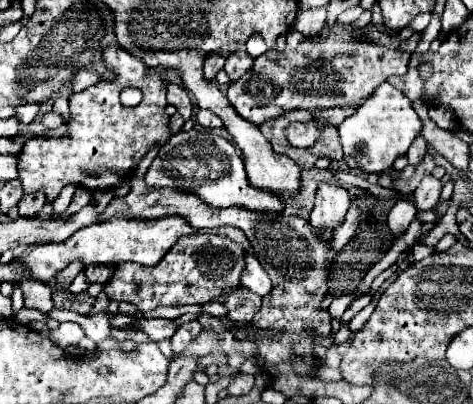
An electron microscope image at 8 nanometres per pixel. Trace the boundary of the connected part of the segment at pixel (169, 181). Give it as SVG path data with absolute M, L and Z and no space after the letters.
M205 129L207 135L203 139L195 139L191 143L181 145L177 157L161 157L157 155L147 169L143 181L147 187L171 187L171 189L183 189L187 193L197 195L201 201L207 205L217 205L217 207L243 207L249 211L265 211L265 213L285 213L287 205L283 197L277 197L271 191L263 191L257 187L251 187L247 179L247 171L241 165L233 165L231 157L241 157L237 147L227 141L221 135L215 135L213 131Z

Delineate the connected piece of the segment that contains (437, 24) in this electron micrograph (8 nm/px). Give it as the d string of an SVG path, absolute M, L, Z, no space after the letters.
M433 15L433 17L431 17L429 27L425 29L425 33L423 33L421 41L419 41L417 51L419 51L419 53L429 51L429 43L431 43L431 41L433 41L433 39L435 39L439 33L441 33L441 15Z

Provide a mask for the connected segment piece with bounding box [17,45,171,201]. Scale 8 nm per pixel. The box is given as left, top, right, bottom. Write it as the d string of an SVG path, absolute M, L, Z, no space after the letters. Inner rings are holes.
M115 45L105 47L103 59L105 65L117 73L117 79L99 81L97 85L69 97L69 133L63 137L51 138L39 137L39 133L35 133L25 141L17 161L19 181L25 193L41 189L45 191L47 199L53 201L69 183L77 183L85 189L113 189L139 165L141 157L153 143L163 145L171 137L167 131L169 117L165 115L167 101L165 83L161 81L161 77L153 69L143 65L139 57ZM125 87L141 89L141 105L123 107L119 103L119 93Z

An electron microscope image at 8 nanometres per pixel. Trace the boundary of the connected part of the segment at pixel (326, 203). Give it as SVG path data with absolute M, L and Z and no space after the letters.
M321 181L317 189L315 207L309 215L313 229L335 229L343 221L349 209L349 201L351 195L347 189L329 181Z

